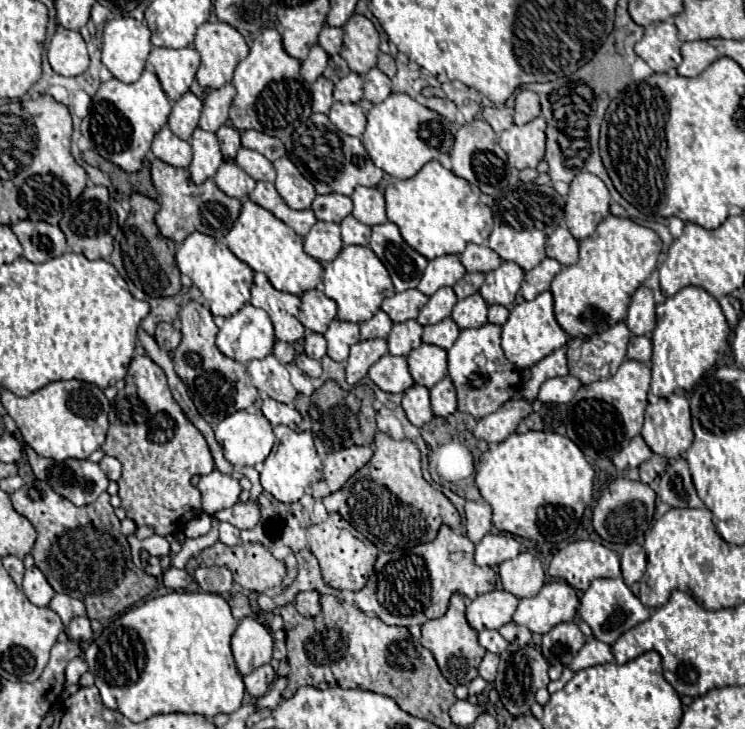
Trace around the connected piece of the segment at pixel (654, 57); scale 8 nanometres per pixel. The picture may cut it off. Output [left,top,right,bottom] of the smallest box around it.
[635,21,681,73]

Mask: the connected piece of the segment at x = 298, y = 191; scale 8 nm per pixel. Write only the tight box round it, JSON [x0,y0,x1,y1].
[273,157,317,209]

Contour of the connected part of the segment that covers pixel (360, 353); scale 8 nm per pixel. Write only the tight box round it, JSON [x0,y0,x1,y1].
[345,339,387,385]

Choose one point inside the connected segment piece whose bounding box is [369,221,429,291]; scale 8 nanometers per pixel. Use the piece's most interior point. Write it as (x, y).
(405, 265)

